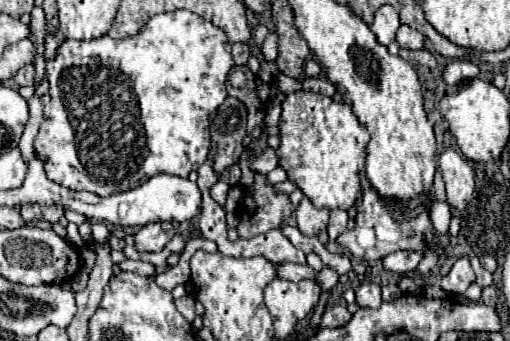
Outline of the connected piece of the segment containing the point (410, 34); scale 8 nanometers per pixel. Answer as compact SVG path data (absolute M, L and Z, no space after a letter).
M401 24L401 28L397 30L397 42L401 48L409 48L409 50L421 50L425 36L413 28L409 28L407 24Z

